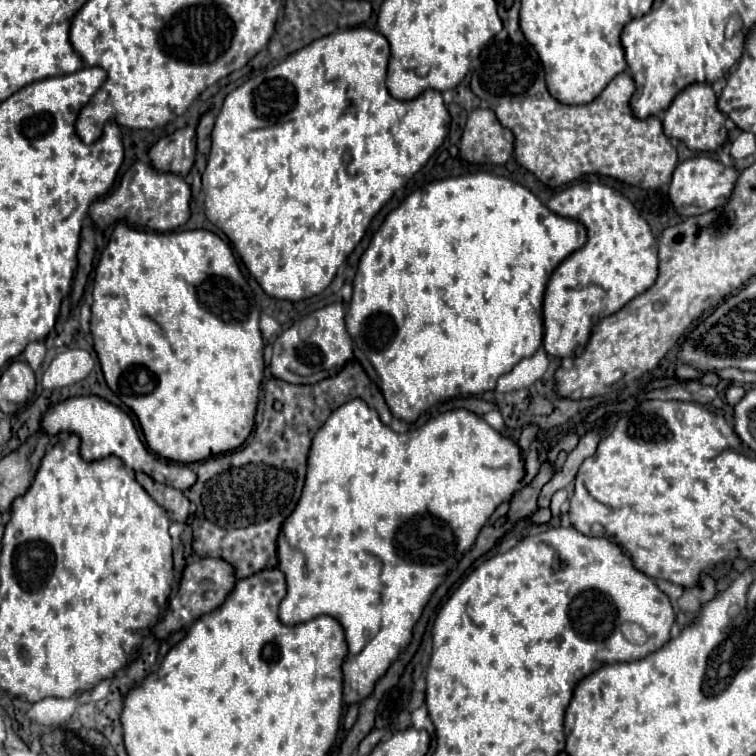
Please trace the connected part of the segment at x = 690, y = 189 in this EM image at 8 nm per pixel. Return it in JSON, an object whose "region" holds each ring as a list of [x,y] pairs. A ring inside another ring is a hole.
{"region":[[[707,156],[689,158],[681,164],[677,164],[677,168],[673,170],[673,176],[669,182],[669,200],[681,218],[705,214],[729,200],[737,176],[739,176],[739,172],[735,168],[725,166],[725,164],[711,160]]]}

